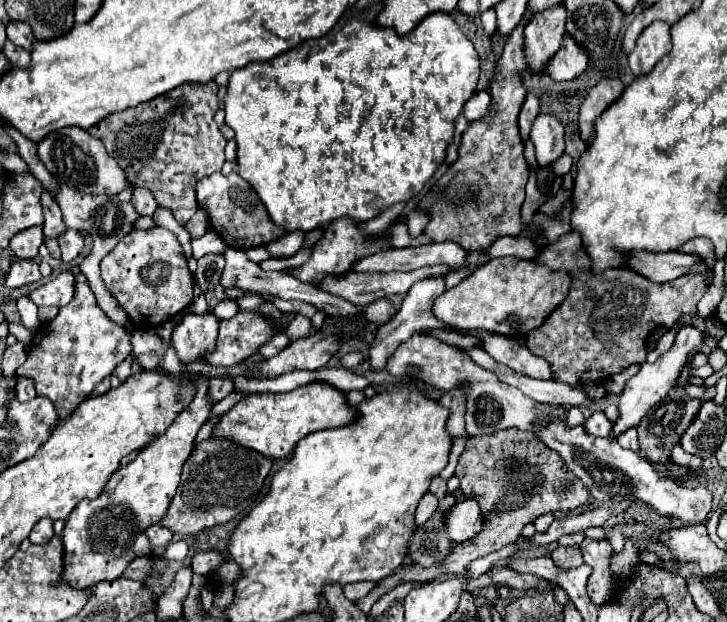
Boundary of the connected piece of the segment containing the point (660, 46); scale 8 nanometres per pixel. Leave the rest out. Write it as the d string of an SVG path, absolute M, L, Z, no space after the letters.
M662 20L652 22L638 38L636 48L628 56L630 70L634 76L648 74L668 52L672 50L670 42L670 26Z

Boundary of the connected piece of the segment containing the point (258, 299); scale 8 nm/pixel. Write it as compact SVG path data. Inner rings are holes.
M244 292L242 296L238 296L236 298L236 302L238 302L238 306L240 306L240 310L254 310L256 306L260 306L262 302L266 302L260 294L252 294L252 292Z

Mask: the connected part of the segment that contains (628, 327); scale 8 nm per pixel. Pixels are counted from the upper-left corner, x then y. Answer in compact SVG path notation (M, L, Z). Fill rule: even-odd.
M576 230L562 234L556 242L542 248L536 260L574 276L572 290L560 308L526 338L528 350L548 360L554 380L568 386L604 382L632 364L644 364L648 334L656 326L674 324L682 314L696 314L696 304L710 284L710 278L694 278L692 274L656 284L628 268L592 272L590 256L584 254L582 238Z

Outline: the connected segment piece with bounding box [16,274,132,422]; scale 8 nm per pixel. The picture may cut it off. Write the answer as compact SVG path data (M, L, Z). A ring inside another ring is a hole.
M82 274L76 276L76 292L70 304L62 306L52 324L42 324L30 342L28 360L18 368L18 376L34 380L36 394L46 396L56 412L58 422L68 420L76 406L88 398L94 388L112 374L112 370L132 354L130 332L114 324L96 304L96 298Z

